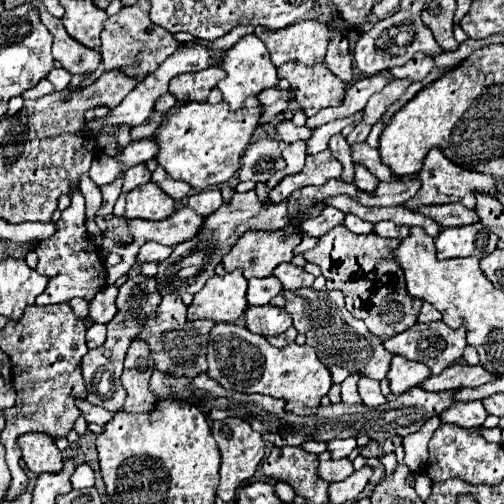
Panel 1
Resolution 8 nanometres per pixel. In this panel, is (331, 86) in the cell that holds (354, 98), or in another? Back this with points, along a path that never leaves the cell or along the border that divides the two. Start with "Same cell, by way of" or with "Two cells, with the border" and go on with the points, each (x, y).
Two cells, with the border (307, 118), (315, 116), (315, 113), (318, 113), (320, 110), (339, 106), (350, 84)

